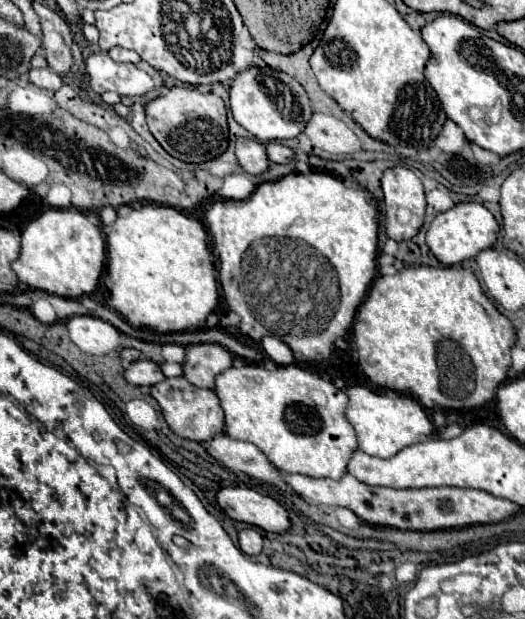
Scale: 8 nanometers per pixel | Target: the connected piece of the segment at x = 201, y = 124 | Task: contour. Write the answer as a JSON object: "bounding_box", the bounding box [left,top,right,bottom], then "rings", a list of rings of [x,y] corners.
{"bounding_box":[146,87,228,163],"rings":[[[172,87],[158,99],[146,103],[146,121],[154,139],[172,157],[186,163],[206,163],[228,149],[228,121],[226,105],[214,93],[200,93],[198,89]]]}

